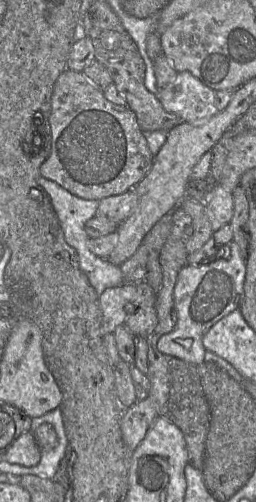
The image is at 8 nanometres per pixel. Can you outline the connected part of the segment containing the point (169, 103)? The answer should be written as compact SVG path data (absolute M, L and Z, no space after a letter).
M187 71L178 72L168 85L161 88L158 98L164 110L175 114L186 123L199 123L219 112L214 103L215 91Z

